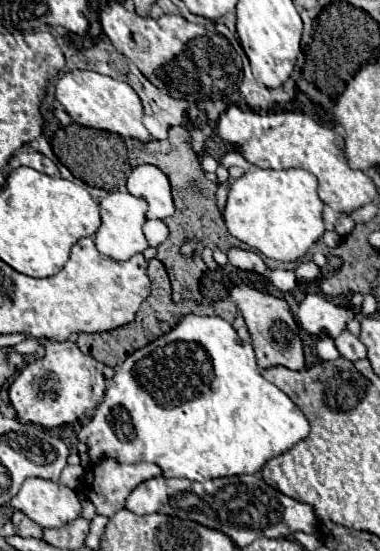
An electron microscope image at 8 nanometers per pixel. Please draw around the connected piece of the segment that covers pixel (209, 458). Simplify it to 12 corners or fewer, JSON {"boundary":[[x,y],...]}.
{"boundary":[[183,317],[115,369],[89,463],[257,473],[309,435],[251,343]]}

